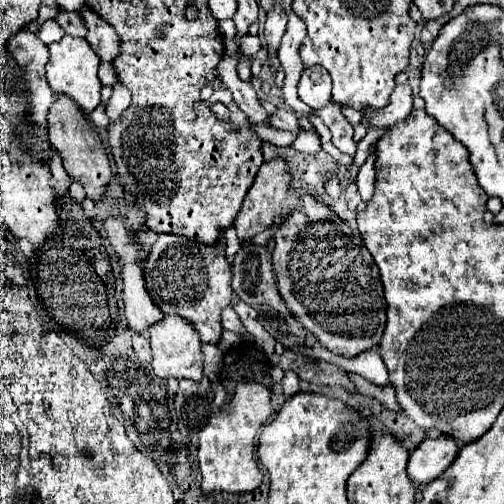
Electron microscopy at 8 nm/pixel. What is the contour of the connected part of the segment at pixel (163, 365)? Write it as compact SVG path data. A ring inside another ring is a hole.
M167 315L159 323L149 327L149 341L153 349L153 373L161 379L191 379L201 381L203 379L203 353L201 353L201 341L195 333L195 327L187 323L179 315Z

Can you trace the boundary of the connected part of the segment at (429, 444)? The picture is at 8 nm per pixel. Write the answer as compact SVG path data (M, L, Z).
M441 435L437 439L425 439L409 457L407 473L413 483L427 485L435 481L457 457L459 445L453 437Z

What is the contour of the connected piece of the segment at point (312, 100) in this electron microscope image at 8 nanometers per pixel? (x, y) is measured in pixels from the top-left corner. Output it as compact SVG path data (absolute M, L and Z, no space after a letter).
M315 65L303 71L299 81L299 97L311 109L323 109L331 103L331 77L329 73Z

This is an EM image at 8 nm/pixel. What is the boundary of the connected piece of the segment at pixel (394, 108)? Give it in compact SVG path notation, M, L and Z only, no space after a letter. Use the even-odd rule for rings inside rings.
M399 85L391 93L391 103L379 111L369 111L365 119L373 127L391 127L399 121L403 121L413 109L413 99L411 99L411 87L409 85Z

